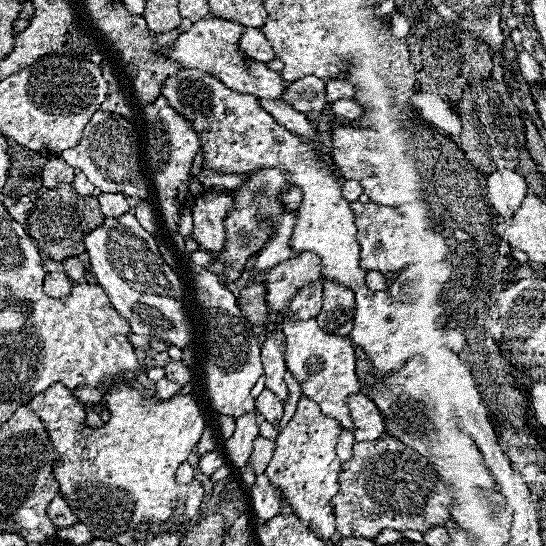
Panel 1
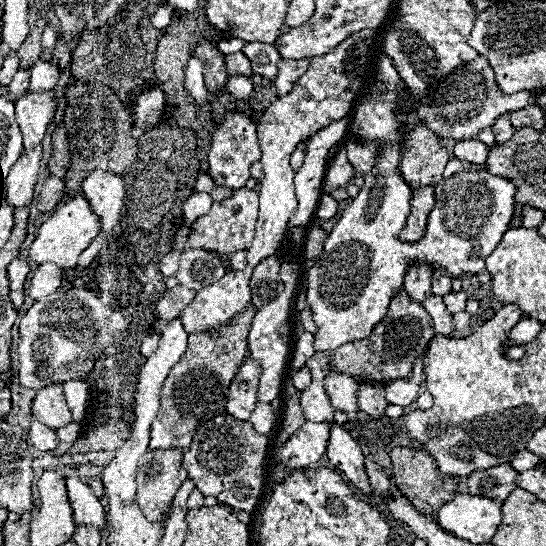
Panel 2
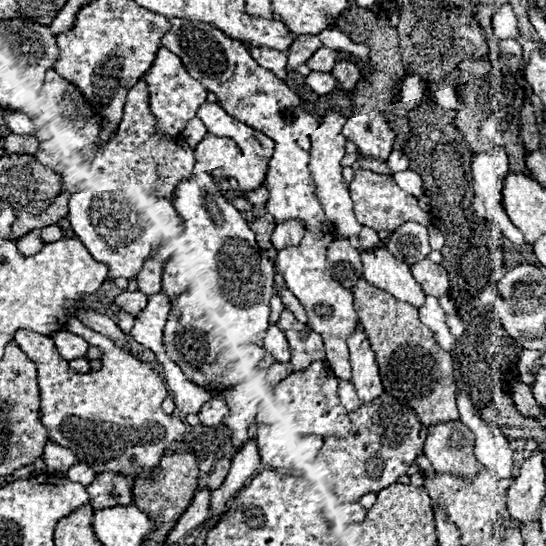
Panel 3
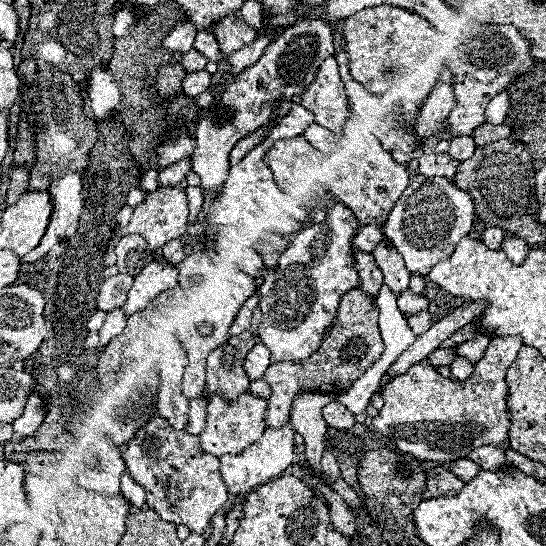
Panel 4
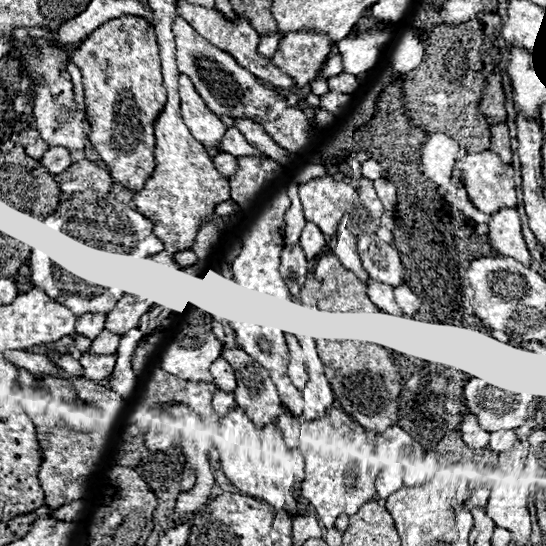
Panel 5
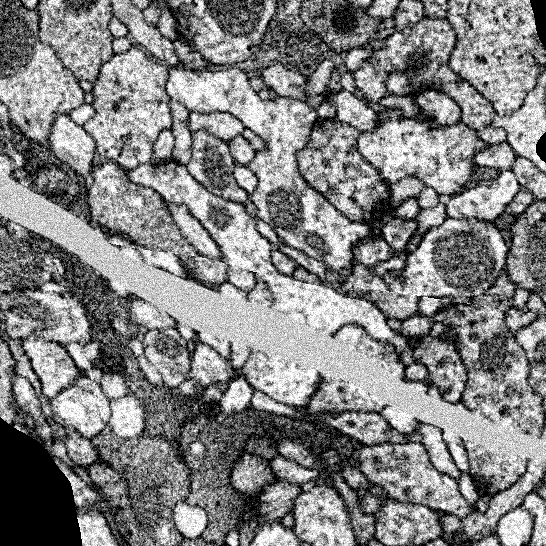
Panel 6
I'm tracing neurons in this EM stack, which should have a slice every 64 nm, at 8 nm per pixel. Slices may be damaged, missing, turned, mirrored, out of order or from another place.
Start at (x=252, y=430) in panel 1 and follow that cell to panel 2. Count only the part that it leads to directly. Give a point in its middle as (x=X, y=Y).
(x=341, y=389)

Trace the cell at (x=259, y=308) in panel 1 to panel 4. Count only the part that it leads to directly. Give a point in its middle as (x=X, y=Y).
(x=268, y=251)

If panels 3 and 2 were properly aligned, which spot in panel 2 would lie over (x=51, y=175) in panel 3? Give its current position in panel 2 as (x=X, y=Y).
(x=501, y=151)

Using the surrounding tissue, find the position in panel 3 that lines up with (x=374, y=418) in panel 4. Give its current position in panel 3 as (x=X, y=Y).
(x=174, y=419)

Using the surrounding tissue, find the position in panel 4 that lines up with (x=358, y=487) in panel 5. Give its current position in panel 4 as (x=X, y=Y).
(x=163, y=496)

